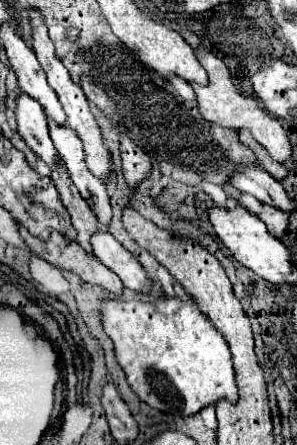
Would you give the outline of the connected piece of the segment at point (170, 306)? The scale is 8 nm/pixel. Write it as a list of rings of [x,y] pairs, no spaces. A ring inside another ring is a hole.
[[[169,294],[157,296],[153,302],[105,300],[101,304],[101,324],[105,334],[115,344],[115,358],[123,368],[129,386],[149,406],[185,418],[197,414],[203,406],[215,404],[221,398],[229,398],[233,402],[237,400],[235,372],[225,336],[213,326],[213,322],[209,322],[209,318],[205,318],[189,294],[187,300]]]

